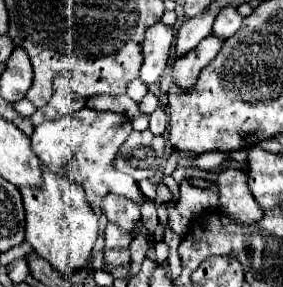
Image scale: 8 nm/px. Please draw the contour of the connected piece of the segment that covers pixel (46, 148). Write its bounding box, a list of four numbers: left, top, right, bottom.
[31,108,145,204]

